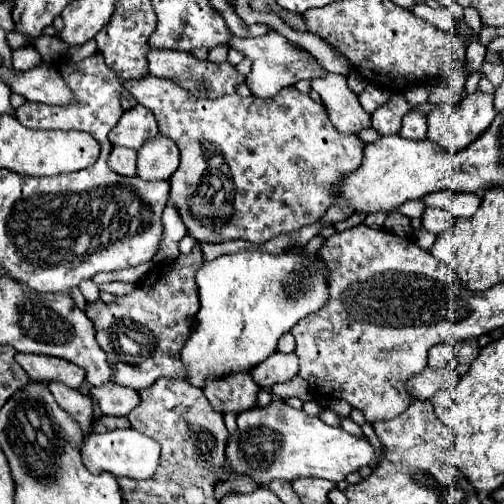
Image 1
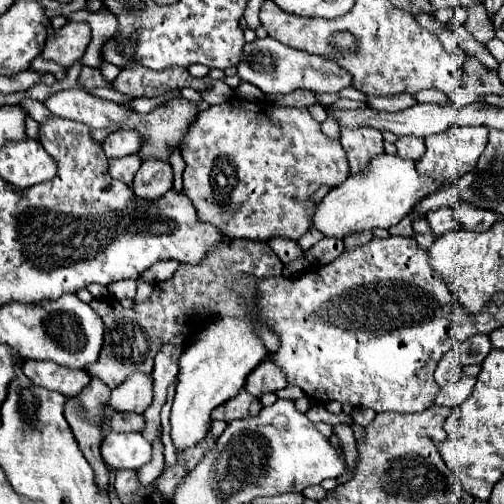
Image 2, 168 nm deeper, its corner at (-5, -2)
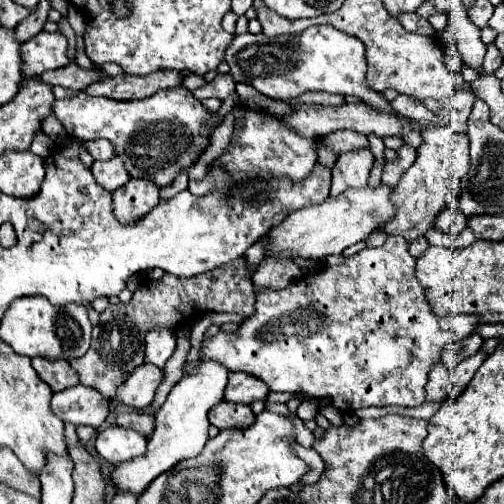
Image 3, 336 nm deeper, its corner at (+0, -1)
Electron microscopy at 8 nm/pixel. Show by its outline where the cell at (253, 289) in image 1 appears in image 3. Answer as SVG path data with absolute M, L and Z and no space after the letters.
M200 360L194 374L184 376L180 378L180 382L176 382L164 406L154 416L156 428L152 432L152 440L148 442L146 454L140 458L132 458L124 462L122 466L114 468L112 480L118 486L118 490L132 490L134 494L142 494L156 476L170 470L178 462L186 458L194 458L202 452L208 440L208 426L210 426L208 410L224 400L224 388L228 384L228 374L230 370L226 370L224 364L212 362L212 360Z

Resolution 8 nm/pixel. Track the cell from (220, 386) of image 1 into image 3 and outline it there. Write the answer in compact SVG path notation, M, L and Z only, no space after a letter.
M220 402L210 410L210 424L216 428L244 428L254 422L254 412L248 404Z

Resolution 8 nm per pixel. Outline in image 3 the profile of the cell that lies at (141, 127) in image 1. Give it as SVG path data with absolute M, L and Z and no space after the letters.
M92 140L92 142L86 142L86 148L88 152L92 154L94 160L110 160L114 156L114 150L112 150L112 142L108 140Z

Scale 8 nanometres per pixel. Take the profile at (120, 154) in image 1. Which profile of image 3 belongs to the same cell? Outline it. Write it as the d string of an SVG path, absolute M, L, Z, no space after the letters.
M114 156L112 160L106 160L106 162L94 162L92 172L96 182L108 192L114 192L116 188L124 186L130 180L130 174L124 168L124 162L120 156Z

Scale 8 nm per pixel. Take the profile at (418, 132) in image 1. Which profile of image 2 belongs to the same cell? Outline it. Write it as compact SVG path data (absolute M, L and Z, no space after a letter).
M399 137L395 145L397 145L397 155L403 159L419 161L421 155L425 153L425 143L423 139L417 139L417 137Z

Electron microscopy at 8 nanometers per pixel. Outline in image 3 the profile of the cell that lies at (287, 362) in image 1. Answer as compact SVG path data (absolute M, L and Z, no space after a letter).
M232 372L228 378L228 386L224 390L224 400L250 404L254 400L266 400L268 392L268 386L264 386L260 378L244 372Z

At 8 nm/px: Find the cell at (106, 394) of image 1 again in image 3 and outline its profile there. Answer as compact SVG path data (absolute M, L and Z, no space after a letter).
M152 364L138 366L132 372L132 376L116 392L116 400L120 404L132 406L132 408L146 408L146 406L150 406L162 376L164 376L164 372L158 366L152 366Z

